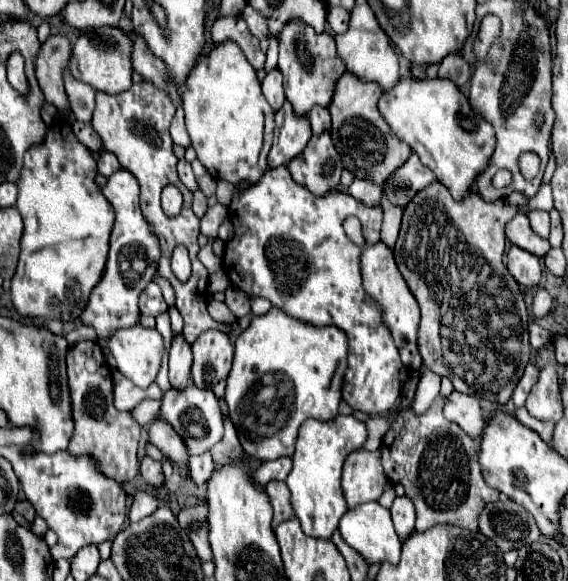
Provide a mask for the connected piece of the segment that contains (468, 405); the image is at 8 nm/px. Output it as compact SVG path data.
M452 391L446 397L444 417L448 421L458 423L470 437L480 437L482 429L486 425L480 401L476 397L470 397L470 395L458 393L458 391Z

